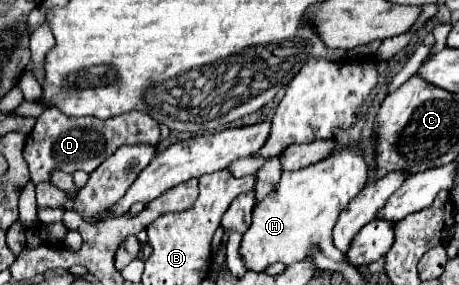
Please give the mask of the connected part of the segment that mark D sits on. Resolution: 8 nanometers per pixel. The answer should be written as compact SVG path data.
M56 107L46 109L38 119L36 119L36 129L32 135L26 137L26 147L24 147L24 159L28 161L30 169L30 179L34 183L48 181L50 171L54 169L64 169L66 173L72 171L94 171L106 157L110 157L120 145L156 145L160 141L160 129L158 123L150 119L150 115L130 111L116 115L108 121L96 119L96 117L68 117Z

